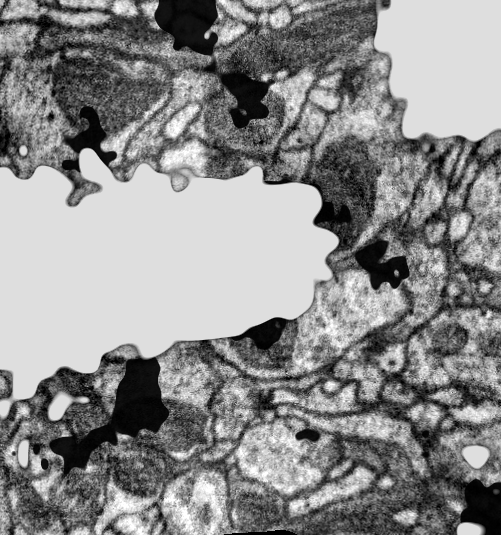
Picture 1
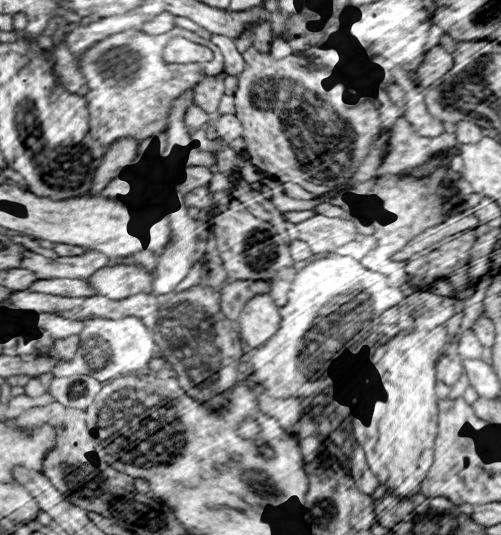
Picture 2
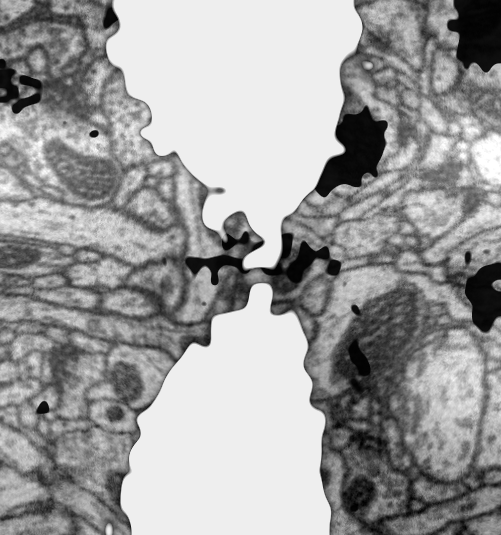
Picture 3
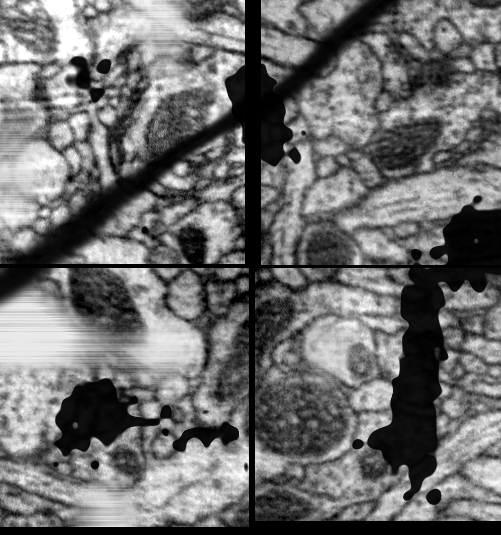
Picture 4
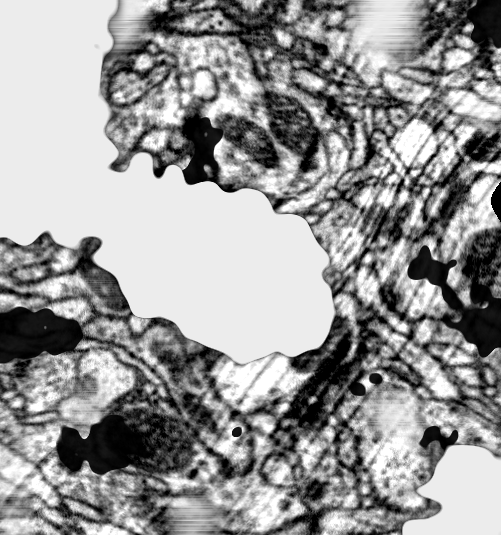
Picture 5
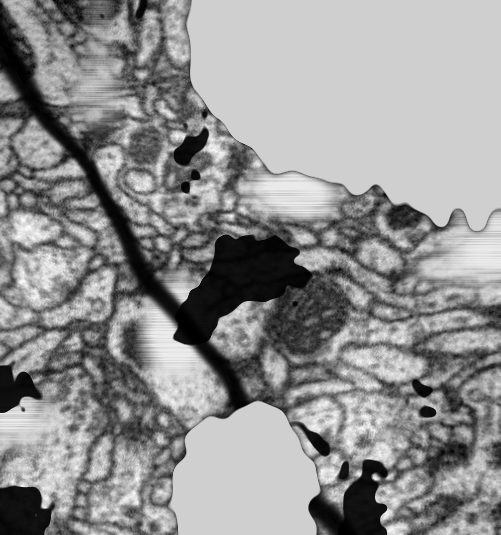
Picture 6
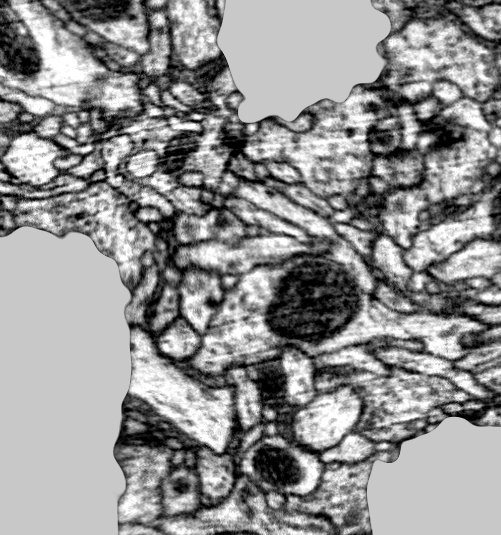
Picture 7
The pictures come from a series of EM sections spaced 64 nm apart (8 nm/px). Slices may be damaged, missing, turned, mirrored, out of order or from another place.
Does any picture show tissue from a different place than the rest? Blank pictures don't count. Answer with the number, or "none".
1

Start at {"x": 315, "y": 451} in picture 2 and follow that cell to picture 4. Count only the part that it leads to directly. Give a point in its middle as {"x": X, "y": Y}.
{"x": 150, "y": 410}

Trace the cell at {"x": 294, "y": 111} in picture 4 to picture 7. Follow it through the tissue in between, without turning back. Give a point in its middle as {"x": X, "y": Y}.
{"x": 283, "y": 173}

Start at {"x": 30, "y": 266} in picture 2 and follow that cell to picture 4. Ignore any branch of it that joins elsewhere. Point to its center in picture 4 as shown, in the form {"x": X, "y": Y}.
{"x": 375, "y": 245}

